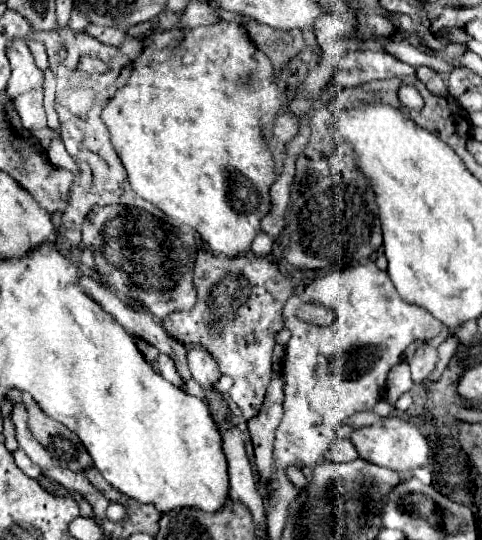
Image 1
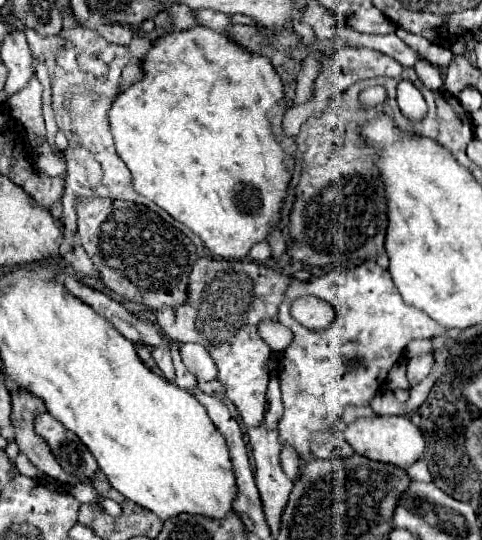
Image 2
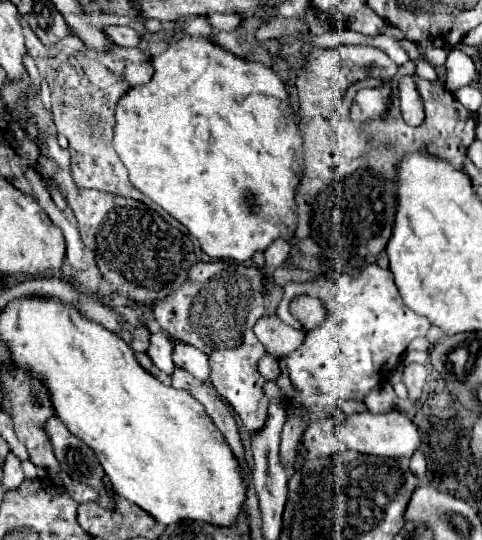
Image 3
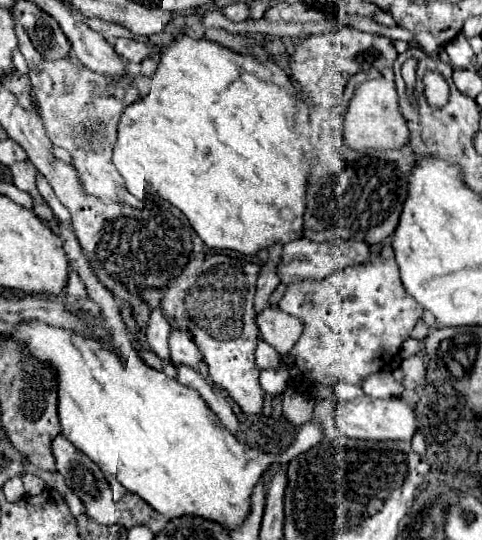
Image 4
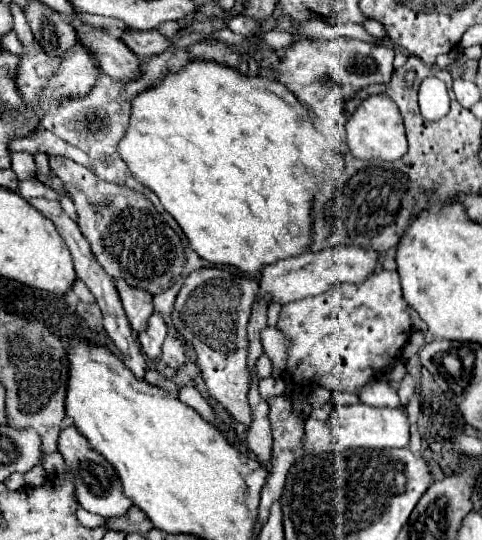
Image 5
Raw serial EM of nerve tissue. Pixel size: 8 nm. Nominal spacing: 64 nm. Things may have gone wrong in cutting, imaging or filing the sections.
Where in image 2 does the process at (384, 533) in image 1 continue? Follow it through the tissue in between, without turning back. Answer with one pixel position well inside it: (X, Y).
(401, 539)

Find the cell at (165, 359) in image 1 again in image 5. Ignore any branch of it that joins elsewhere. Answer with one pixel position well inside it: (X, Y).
(151, 339)

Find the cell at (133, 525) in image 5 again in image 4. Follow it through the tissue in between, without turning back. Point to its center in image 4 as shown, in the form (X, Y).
(132, 511)

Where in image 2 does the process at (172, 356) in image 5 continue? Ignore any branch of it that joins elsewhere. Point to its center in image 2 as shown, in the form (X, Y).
(198, 360)

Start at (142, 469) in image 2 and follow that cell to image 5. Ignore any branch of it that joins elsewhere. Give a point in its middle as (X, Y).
(183, 473)

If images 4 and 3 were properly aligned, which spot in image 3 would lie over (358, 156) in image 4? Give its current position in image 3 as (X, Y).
(357, 167)

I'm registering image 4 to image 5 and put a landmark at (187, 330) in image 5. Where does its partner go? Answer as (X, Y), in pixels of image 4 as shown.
(188, 319)

